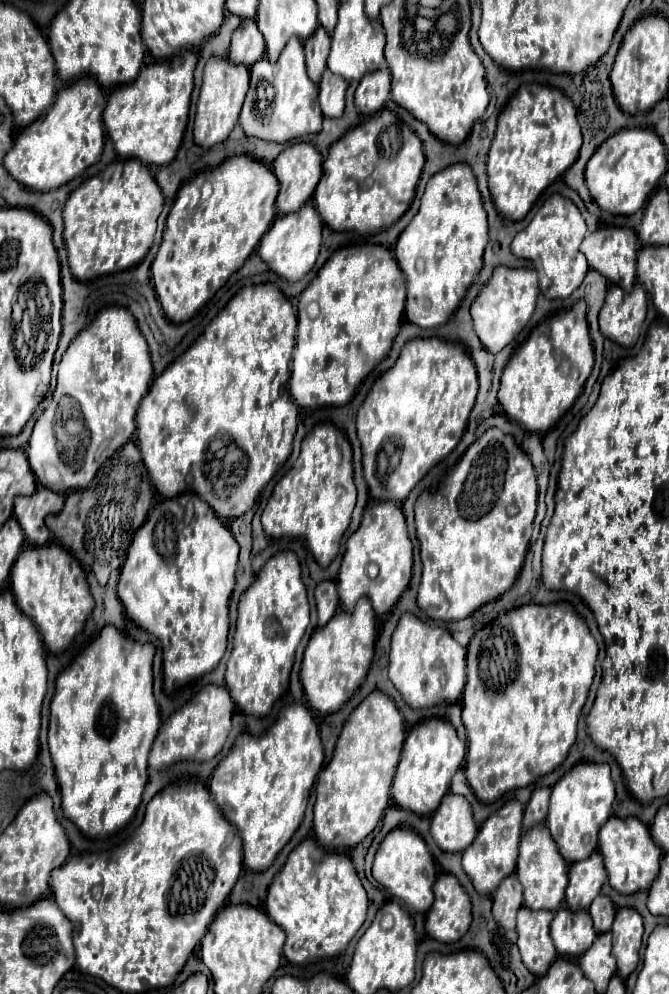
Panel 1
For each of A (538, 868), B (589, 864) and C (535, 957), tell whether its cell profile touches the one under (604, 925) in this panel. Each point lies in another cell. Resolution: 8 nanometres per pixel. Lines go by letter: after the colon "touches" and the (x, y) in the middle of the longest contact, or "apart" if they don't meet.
A: apart
B: touches (593, 900)
C: apart

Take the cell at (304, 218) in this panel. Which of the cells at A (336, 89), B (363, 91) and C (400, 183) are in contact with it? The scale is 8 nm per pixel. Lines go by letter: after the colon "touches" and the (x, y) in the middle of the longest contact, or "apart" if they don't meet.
A: apart
B: apart
C: touches (316, 212)

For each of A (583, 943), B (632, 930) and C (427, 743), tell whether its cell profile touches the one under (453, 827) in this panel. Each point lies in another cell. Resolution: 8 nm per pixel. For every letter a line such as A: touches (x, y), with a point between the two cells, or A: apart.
A: apart
B: apart
C: touches (439, 804)

